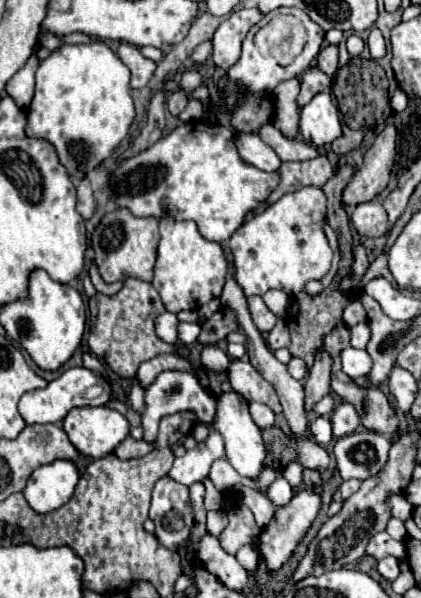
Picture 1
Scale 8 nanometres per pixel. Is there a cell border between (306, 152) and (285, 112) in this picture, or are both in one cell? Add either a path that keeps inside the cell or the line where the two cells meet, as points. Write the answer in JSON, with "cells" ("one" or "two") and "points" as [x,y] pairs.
{"cells":"two","points":[[273,121],[274,126],[278,130],[280,130],[280,132],[282,132],[284,136],[287,136],[288,138],[295,138],[297,135],[299,135]]}

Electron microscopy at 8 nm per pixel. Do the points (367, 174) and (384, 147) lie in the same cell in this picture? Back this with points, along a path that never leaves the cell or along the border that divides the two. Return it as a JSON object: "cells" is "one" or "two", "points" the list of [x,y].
{"cells":"one","points":[[383,163]]}

